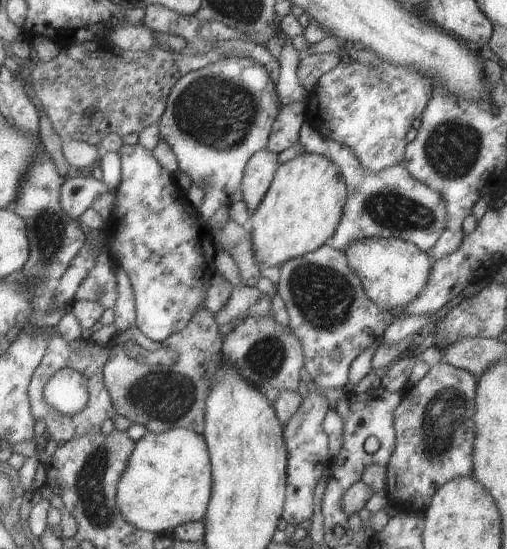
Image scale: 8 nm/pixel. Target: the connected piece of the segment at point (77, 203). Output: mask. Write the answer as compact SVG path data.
M87 172L79 177L64 178L59 187L60 207L72 218L77 217L91 207L92 201L108 191L102 180L92 178Z

